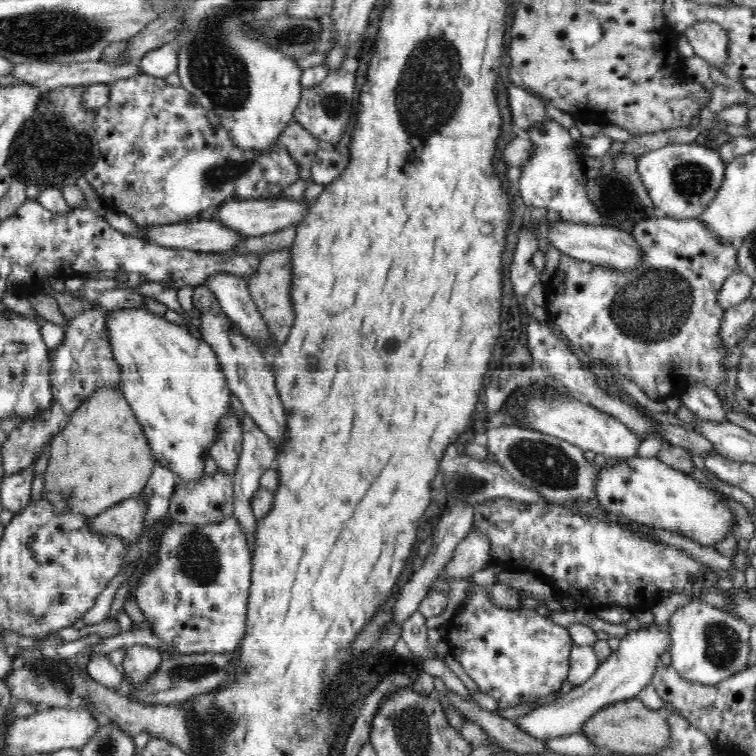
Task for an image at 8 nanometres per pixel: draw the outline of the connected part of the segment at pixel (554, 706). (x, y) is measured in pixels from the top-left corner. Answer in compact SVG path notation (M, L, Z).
M669 622L667 625L655 625L648 629L644 625L639 630L632 630L620 641L616 649L604 662L596 668L596 672L586 682L574 687L570 692L555 699L548 705L532 709L529 713L519 716L515 724L542 743L561 738L568 734L580 733L580 728L594 716L596 710L602 710L606 704L636 698L637 694L651 684L655 668L661 664L660 656L669 651Z

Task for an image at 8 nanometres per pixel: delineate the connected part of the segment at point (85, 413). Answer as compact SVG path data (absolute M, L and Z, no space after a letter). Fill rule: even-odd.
M106 386L94 390L49 446L50 458L44 475L43 496L49 500L55 514L81 514L86 520L104 513L118 502L141 494L156 465L149 442L119 388Z

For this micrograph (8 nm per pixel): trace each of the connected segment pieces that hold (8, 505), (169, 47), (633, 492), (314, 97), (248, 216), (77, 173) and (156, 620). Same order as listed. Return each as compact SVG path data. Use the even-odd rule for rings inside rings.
M34 464L20 470L20 472L8 475L1 484L1 501L3 508L12 512L13 516L20 514L28 504L32 496L32 481L34 480Z
M174 43L164 44L147 52L138 62L142 73L155 78L166 78L177 72L178 57Z
M634 456L612 466L599 467L597 499L615 517L625 516L649 528L680 532L704 548L716 548L718 542L728 538L736 520L734 508L720 502L706 485L690 474L666 466L656 457Z
M344 66L336 73L328 74L320 84L301 90L299 104L294 110L293 120L320 139L324 146L333 148L340 140L348 124L352 106L354 106L354 96L356 96L355 74L350 72L347 66Z
M274 197L268 200L245 200L230 201L218 205L213 216L213 220L235 230L242 237L258 237L264 234L282 230L288 226L298 226L300 221L305 217L310 204L305 203L303 197L298 200L281 199Z
M60 86L43 90L37 114L17 133L8 153L5 171L12 179L18 179L26 186L35 184L42 189L60 189L68 176L76 179L84 176L100 158L93 127L96 110L84 110L82 106L82 93L86 87Z
M222 518L221 522L210 522L201 528L170 520L170 524L162 530L160 540L158 558L154 559L152 568L140 578L136 588L136 599L140 610L151 625L152 633L170 645L168 650L161 651L162 656L168 658L176 655L236 650L246 634L246 608L252 574L252 553L237 518Z

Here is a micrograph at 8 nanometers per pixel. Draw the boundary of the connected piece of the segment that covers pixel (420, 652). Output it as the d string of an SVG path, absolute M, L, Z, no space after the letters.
M416 610L408 616L408 620L404 621L401 637L405 640L414 656L416 655L422 660L428 660L428 658L442 660L443 656L436 654L435 647L428 641L428 630L426 618L419 610Z

